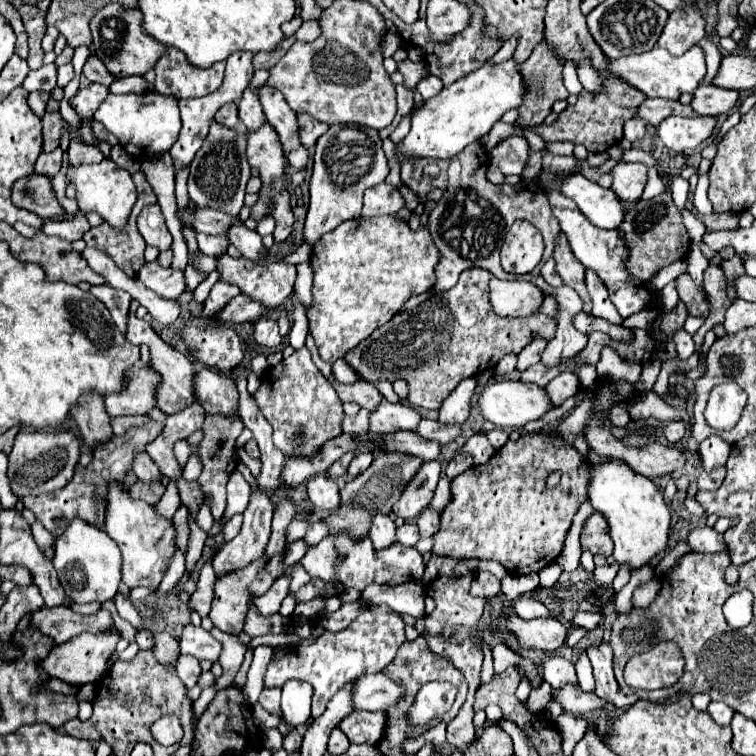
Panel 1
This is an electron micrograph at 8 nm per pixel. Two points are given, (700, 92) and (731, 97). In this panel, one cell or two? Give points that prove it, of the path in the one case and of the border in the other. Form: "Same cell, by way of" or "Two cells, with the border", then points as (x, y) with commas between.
Same cell, by way of (715, 92)

